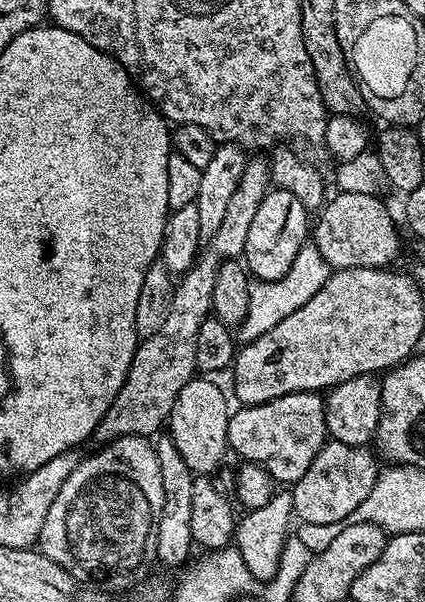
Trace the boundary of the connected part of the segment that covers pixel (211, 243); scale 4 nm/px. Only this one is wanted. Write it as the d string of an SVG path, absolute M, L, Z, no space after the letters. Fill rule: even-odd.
M246 159L243 178L239 178L239 186L223 214L223 223L219 230L215 230L215 234L204 241L197 253L197 261L183 273L174 287L163 326L138 343L131 370L127 370L127 378L119 394L115 394L115 402L111 402L107 414L103 414L99 426L93 432L92 439L98 440L98 445L111 444L121 436L149 438L162 431L179 392L197 372L195 341L199 335L199 326L211 314L211 290L215 290L215 274L219 274L219 266L224 260L240 257L244 253L247 234L259 210L259 202L263 202L270 190L268 159Z

